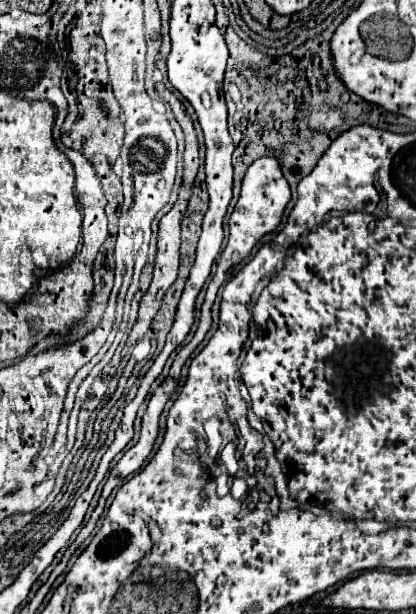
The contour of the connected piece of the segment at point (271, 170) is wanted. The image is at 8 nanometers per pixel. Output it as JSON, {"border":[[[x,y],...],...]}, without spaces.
{"border":[[[264,157],[264,159],[256,159],[246,175],[244,175],[244,181],[242,181],[242,193],[240,193],[240,199],[236,203],[236,209],[230,217],[230,235],[228,235],[228,243],[226,243],[226,249],[220,253],[220,261],[218,261],[218,269],[211,279],[206,289],[206,296],[204,303],[201,307],[200,322],[192,340],[182,347],[182,351],[176,355],[174,362],[171,366],[172,375],[178,377],[178,371],[181,371],[184,361],[190,357],[190,353],[196,349],[196,345],[200,345],[200,341],[203,341],[206,334],[211,329],[212,325],[212,305],[215,302],[218,289],[227,280],[228,271],[232,265],[240,263],[242,259],[246,259],[252,251],[252,247],[266,235],[266,233],[272,233],[278,225],[280,225],[280,219],[282,219],[282,213],[286,209],[290,201],[290,185],[288,181],[284,181],[284,175],[280,173],[280,167],[278,167],[278,161],[272,161],[272,157]]]}

